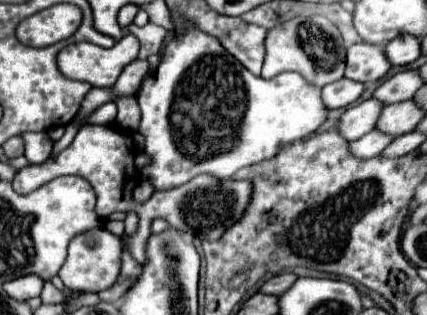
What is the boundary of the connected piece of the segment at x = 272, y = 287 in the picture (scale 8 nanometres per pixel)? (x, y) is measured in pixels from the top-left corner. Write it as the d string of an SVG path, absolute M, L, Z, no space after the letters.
M278 274L278 276L272 276L270 280L266 280L262 286L260 286L260 292L262 294L282 294L282 290L286 290L286 286L292 286L296 274Z

